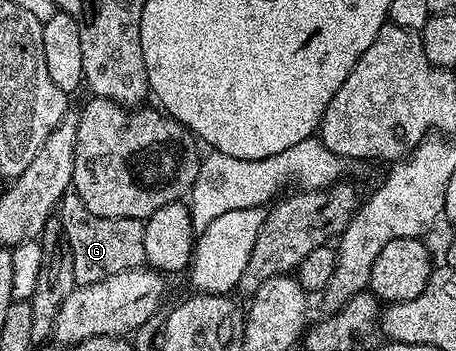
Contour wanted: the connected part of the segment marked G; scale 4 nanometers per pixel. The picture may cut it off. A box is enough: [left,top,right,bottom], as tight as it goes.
[56,191,147,285]

